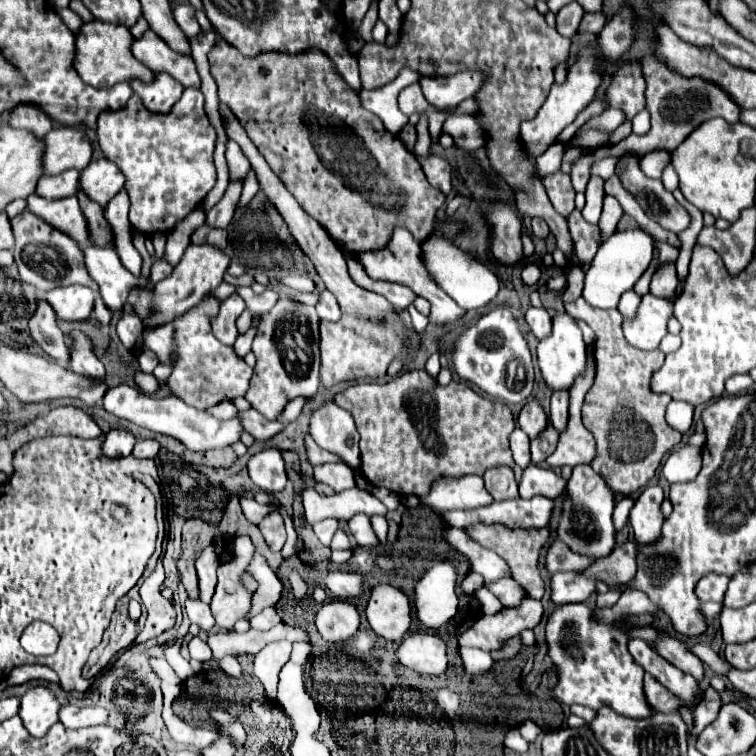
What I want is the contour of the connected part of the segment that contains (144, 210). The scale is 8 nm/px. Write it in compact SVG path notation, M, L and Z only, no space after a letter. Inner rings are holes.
M185 89L169 113L149 111L139 95L131 95L127 107L103 111L97 119L97 135L103 153L127 175L131 199L129 221L143 235L167 233L179 219L185 219L215 185L213 151L217 131L205 113L205 99L199 89Z

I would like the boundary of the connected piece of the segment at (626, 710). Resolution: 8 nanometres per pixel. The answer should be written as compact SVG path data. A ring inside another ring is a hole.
M585 603L561 605L547 621L549 657L557 671L555 699L565 705L585 705L591 709L611 707L615 713L645 719L651 707L643 695L645 671L631 659L627 651L627 617L615 623L601 623L593 617L593 609Z

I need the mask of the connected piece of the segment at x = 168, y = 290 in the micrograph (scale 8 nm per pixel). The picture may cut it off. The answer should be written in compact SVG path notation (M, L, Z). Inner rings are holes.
M191 243L187 247L187 251L183 253L179 265L173 269L173 273L167 279L163 279L155 285L155 305L159 307L159 315L155 315L155 319L149 319L145 323L145 327L155 327L155 325L169 323L175 317L187 313L191 307L195 307L203 299L203 295L207 291L221 285L227 267L229 267L229 257L227 257L225 251L219 251L217 247Z

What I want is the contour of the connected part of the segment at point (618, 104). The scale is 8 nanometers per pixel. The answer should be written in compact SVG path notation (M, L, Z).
M633 59L611 73L611 85L605 89L603 99L607 101L607 107L621 109L625 119L631 121L645 107L645 87L641 63Z

